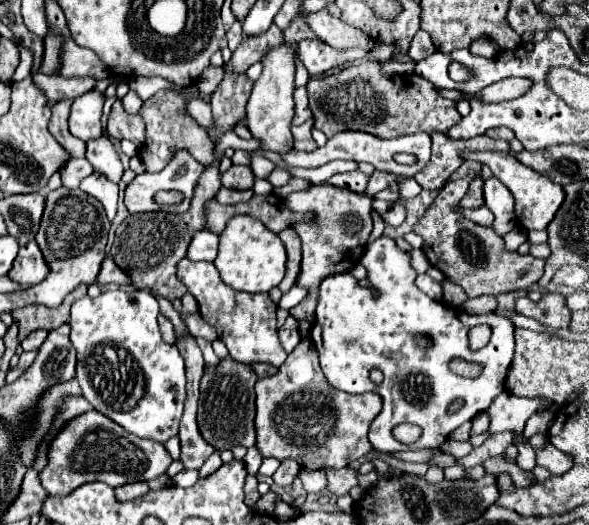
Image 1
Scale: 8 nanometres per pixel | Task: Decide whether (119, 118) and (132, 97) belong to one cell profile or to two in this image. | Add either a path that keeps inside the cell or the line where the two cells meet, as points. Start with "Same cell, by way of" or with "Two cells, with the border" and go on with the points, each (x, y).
Two cells, with the border (121, 99), (124, 108), (130, 114), (139, 115)

